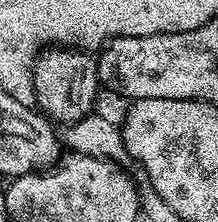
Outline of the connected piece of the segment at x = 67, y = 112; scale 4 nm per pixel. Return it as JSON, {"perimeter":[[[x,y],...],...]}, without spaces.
{"perimeter":[[[47,48],[35,59],[34,105],[52,123],[70,124],[92,113],[99,90],[99,64],[90,53],[74,48]]]}

